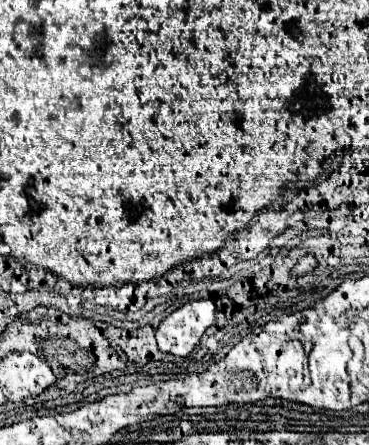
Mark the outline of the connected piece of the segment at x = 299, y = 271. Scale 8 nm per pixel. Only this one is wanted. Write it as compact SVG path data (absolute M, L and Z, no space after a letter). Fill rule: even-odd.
M306 253L304 257L298 259L298 263L292 267L292 275L294 277L304 277L308 273L312 273L318 267L318 259L312 253Z

